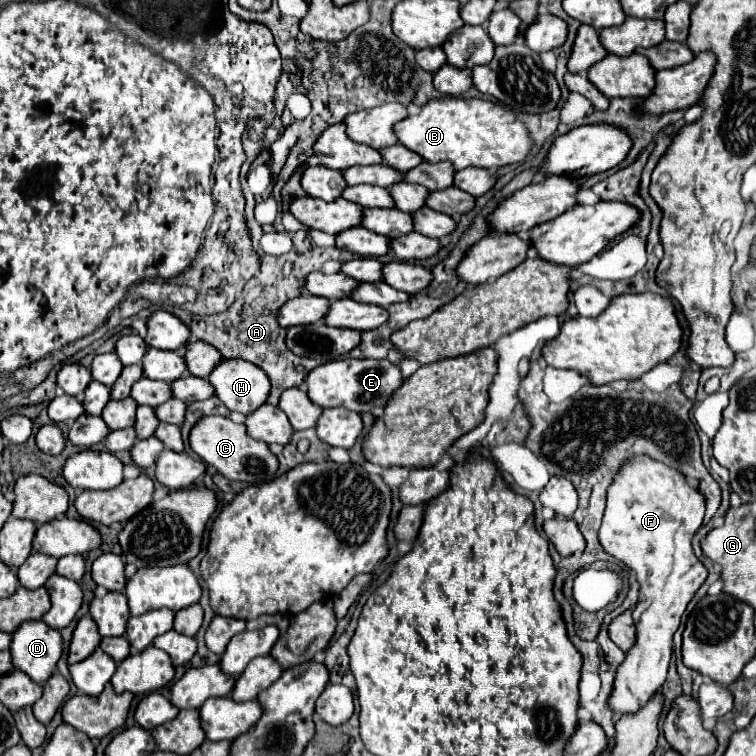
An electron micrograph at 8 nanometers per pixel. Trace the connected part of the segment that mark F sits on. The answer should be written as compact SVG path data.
M636 455L624 461L622 469L614 475L612 485L606 491L606 511L600 527L600 545L608 555L616 557L628 569L632 569L640 583L640 599L632 613L636 621L636 643L630 647L626 659L616 669L616 679L608 699L608 707L616 717L634 715L644 703L648 703L648 699L656 691L660 691L662 683L666 681L668 665L672 659L672 635L680 625L680 617L686 611L686 605L708 577L706 567L692 549L692 537L702 525L704 511L704 497L684 479L680 471L646 455Z

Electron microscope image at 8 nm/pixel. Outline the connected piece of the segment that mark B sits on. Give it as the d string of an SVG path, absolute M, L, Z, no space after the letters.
M430 99L422 105L418 115L396 123L394 133L404 147L416 151L424 161L450 161L456 171L466 167L488 169L520 163L532 147L524 123L518 121L512 111L486 99Z

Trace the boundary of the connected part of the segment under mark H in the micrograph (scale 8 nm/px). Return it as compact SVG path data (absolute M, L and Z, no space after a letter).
M222 359L208 375L208 381L216 397L230 411L240 411L244 415L258 409L270 391L266 373L244 359Z

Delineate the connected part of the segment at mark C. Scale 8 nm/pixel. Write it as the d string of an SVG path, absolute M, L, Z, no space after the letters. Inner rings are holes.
M202 417L190 431L190 449L208 465L218 469L226 479L246 481L246 483L266 483L274 477L278 469L276 455L266 443L252 439L244 425L232 423L228 417Z

